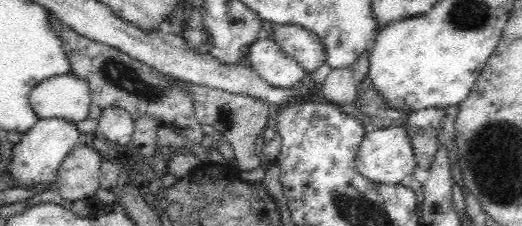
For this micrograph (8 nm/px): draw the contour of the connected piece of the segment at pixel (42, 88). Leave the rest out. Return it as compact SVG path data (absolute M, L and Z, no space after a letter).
M72 73L48 77L32 88L29 101L39 119L46 120L56 117L72 124L78 124L79 121L84 121L90 116L91 89L85 79L80 79Z

